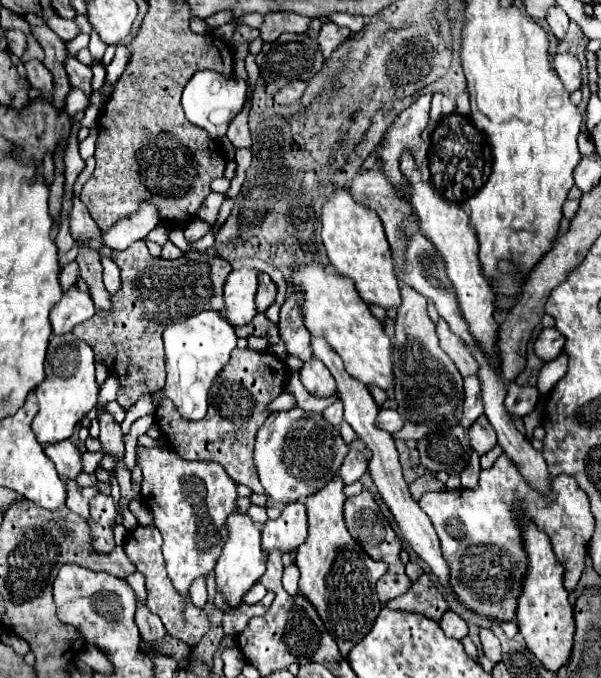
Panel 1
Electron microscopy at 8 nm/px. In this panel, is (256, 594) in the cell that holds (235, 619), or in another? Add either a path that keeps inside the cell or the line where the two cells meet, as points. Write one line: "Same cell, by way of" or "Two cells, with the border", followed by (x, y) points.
Two cells, with the border (245, 603), (248, 605), (255, 605), (257, 603), (260, 603), (260, 601), (262, 601), (262, 599), (264, 599), (264, 597), (267, 595), (267, 590)

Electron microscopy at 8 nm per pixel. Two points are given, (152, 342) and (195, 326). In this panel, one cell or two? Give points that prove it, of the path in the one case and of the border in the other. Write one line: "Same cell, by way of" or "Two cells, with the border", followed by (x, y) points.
Two cells, with the border (153, 400), (157, 399), (157, 394), (164, 388), (167, 377), (163, 330), (169, 326), (183, 323), (202, 311), (213, 309), (221, 314)

